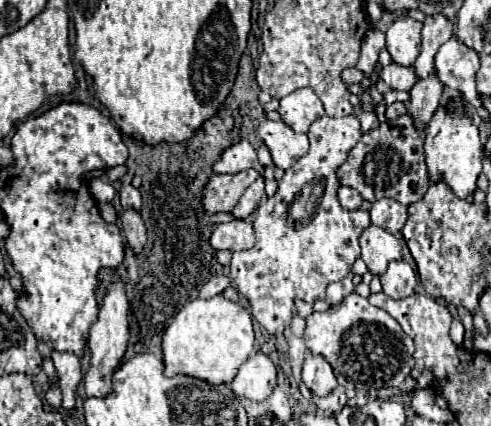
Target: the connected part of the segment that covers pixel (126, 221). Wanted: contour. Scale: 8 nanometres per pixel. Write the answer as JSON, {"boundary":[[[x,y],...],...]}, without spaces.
{"boundary":[[[126,209],[120,215],[120,221],[122,221],[122,233],[124,233],[130,249],[134,253],[142,253],[146,247],[146,227],[144,227],[142,217],[134,209]]]}

